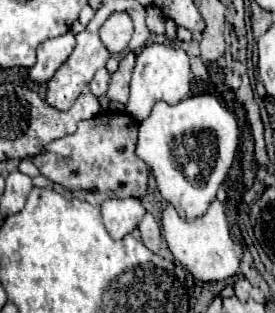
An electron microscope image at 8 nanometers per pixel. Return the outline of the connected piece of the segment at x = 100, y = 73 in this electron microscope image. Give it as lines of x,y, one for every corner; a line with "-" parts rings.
102,67
96,71
94,79
90,81
90,89
94,95
104,95
108,91
108,87
110,87
110,73

